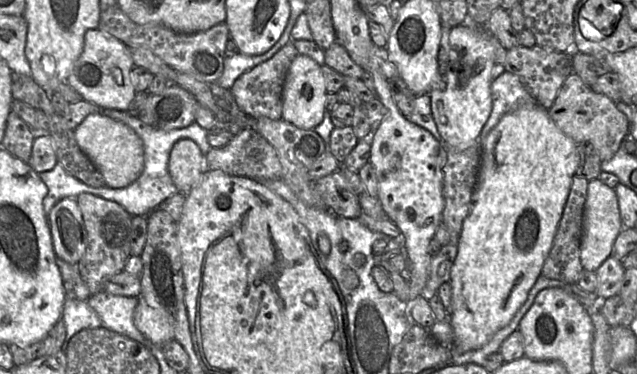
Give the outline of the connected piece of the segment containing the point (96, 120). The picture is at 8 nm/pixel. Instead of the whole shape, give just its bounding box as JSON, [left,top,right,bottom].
[74,113,143,188]

